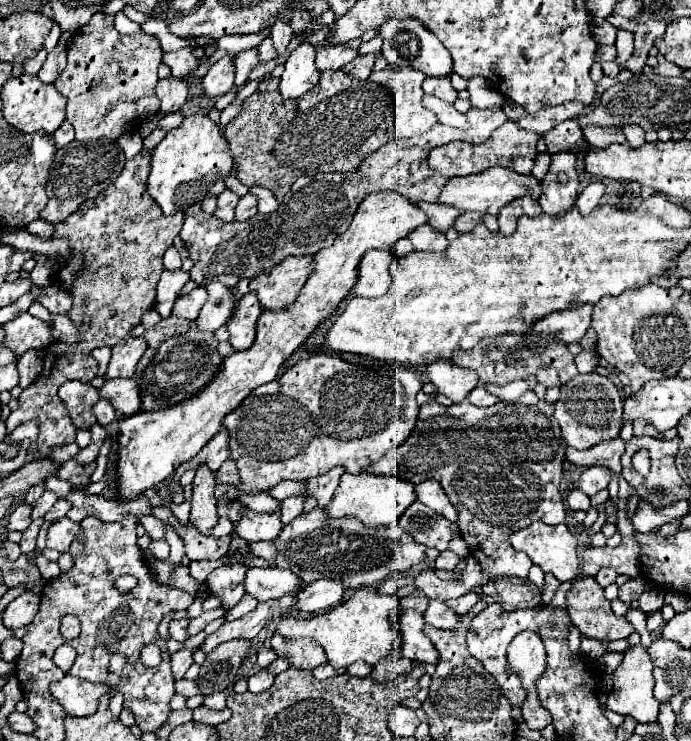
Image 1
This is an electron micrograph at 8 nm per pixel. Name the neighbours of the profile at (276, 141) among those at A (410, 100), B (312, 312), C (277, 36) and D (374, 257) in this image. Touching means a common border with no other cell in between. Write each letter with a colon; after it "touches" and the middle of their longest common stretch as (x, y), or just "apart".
A: touches (382, 84)
B: apart
C: apart
D: apart

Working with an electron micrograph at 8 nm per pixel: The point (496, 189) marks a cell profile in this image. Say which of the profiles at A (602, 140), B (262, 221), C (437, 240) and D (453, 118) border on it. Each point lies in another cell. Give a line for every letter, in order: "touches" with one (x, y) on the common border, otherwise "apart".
A: apart
B: touches (441, 189)
C: apart
D: apart

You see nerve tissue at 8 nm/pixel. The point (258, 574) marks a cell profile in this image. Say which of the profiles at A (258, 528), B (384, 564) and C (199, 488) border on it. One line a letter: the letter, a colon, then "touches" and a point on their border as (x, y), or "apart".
A: apart
B: touches (289, 570)
C: apart

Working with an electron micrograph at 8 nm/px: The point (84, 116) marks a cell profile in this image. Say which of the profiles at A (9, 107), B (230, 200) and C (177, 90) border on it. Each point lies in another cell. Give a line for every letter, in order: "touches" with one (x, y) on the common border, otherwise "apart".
A: touches (64, 97)
B: apart
C: touches (157, 95)

